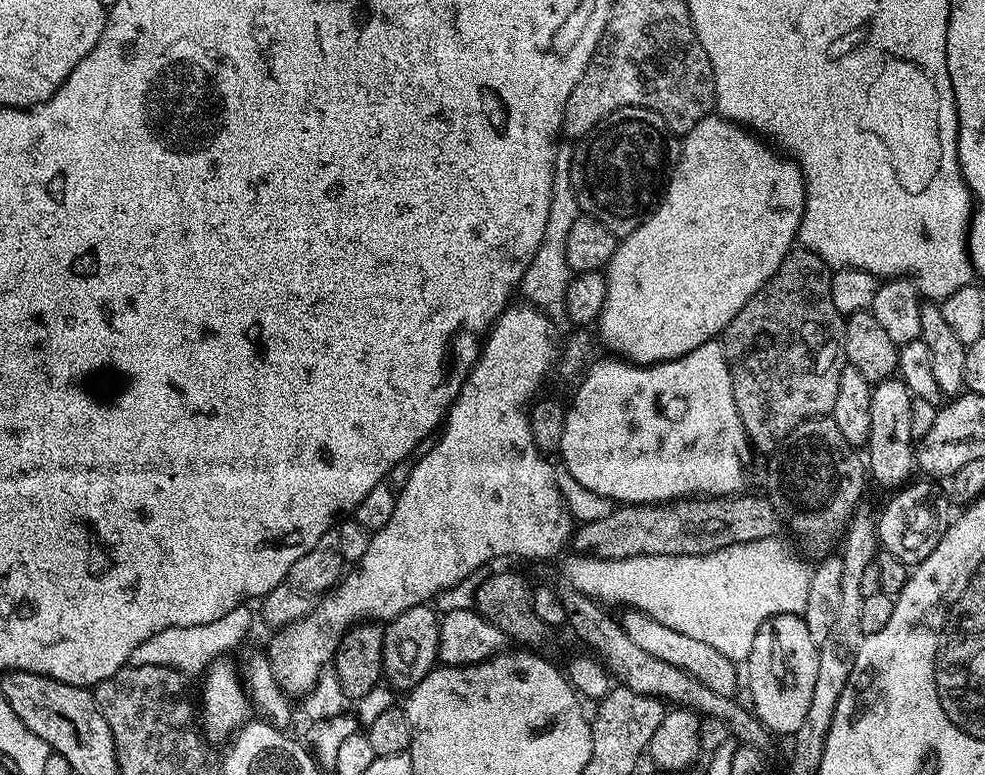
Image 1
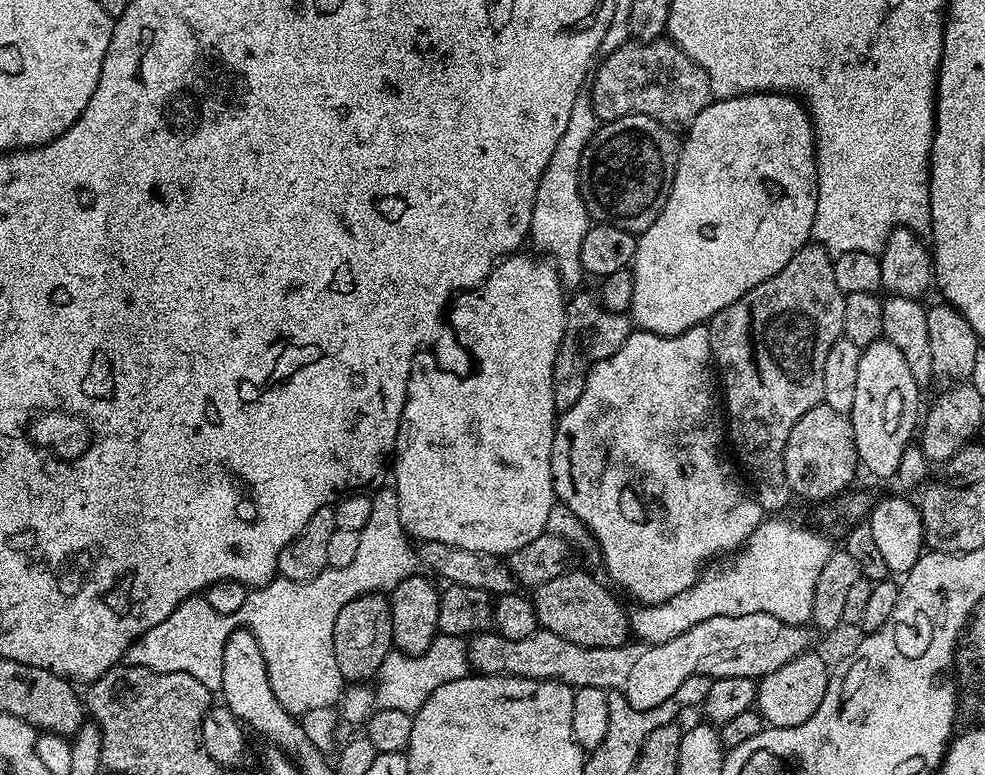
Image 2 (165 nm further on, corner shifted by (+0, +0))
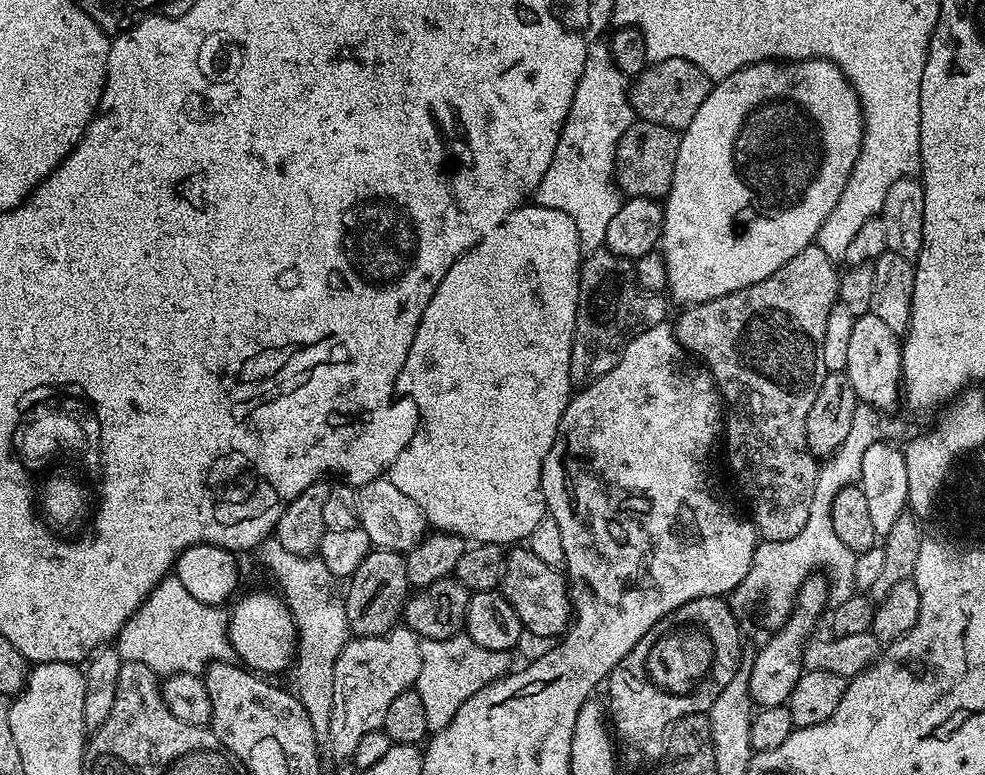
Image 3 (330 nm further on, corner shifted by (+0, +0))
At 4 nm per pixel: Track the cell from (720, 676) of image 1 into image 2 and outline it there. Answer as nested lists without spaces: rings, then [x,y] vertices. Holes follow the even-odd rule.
[[[569,570],[540,584],[530,599],[536,611],[536,623],[545,632],[559,634],[587,648],[617,648],[630,640],[630,614],[616,601],[607,583],[599,584],[588,572]]]

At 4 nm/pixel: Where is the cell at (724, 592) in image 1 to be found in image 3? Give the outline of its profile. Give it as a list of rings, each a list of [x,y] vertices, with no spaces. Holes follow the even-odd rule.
[[[857,403],[854,419],[850,422],[850,430],[846,430],[846,438],[842,446],[819,465],[814,486],[814,502],[810,502],[810,518],[806,518],[806,526],[794,534],[794,538],[785,540],[761,539],[754,550],[754,558],[750,566],[750,574],[737,586],[734,593],[734,604],[737,609],[748,608],[755,600],[760,600],[764,612],[768,615],[769,629],[781,628],[788,620],[789,614],[796,606],[798,590],[816,568],[825,568],[831,580],[830,596],[835,602],[846,602],[854,594],[854,562],[856,554],[842,544],[834,532],[831,522],[831,506],[834,498],[844,487],[855,485],[860,479],[862,470],[862,454],[870,450],[870,446],[887,441],[888,436],[896,436],[900,432],[900,424],[896,420],[888,421],[879,409],[869,404]]]

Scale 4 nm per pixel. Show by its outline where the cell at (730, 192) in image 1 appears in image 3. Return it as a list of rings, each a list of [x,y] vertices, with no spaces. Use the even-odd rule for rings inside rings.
[[[763,60],[761,64],[751,64],[739,68],[725,80],[715,81],[706,94],[706,102],[698,106],[698,114],[690,118],[687,128],[680,136],[680,149],[674,166],[674,178],[663,201],[664,225],[658,245],[666,262],[667,295],[680,303],[680,306],[691,306],[710,302],[714,298],[722,298],[726,294],[734,294],[746,286],[754,286],[754,282],[762,282],[762,278],[770,278],[774,270],[786,266],[794,254],[798,254],[808,244],[813,243],[826,218],[832,216],[834,206],[838,206],[838,198],[842,198],[842,190],[846,190],[846,182],[854,170],[854,162],[860,153],[864,137],[864,115],[860,113],[860,99],[856,96],[848,79],[842,74],[837,64],[828,60],[789,60],[777,62]]]

